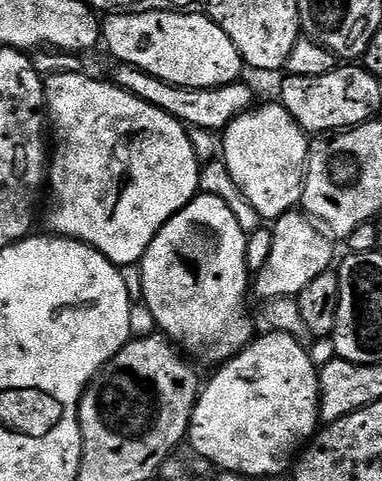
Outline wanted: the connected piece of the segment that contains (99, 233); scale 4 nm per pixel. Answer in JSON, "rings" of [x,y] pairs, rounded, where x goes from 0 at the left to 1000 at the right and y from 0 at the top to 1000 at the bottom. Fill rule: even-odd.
{"rings":[[[141,150],[120,160],[113,177],[113,206],[118,210],[118,233],[128,243],[128,274],[144,281],[144,308],[139,299],[139,314],[128,324],[128,399],[134,391],[134,443],[126,445],[123,457],[134,464],[131,480],[149,491],[170,491],[181,499],[207,499],[215,507],[233,507],[238,514],[251,516],[270,534],[275,534],[288,549],[304,553],[319,553],[325,549],[356,549],[361,551],[374,538],[374,530],[390,520],[390,511],[401,503],[401,495],[432,468],[476,437],[476,432],[508,416],[516,401],[524,397],[521,389],[521,360],[526,351],[524,337],[508,324],[505,308],[497,304],[495,287],[490,285],[492,268],[482,260],[471,258],[466,249],[455,249],[442,237],[432,237],[432,229],[411,229],[411,220],[390,220],[390,212],[380,212],[369,204],[359,204],[348,195],[338,195],[327,187],[317,187],[298,175],[298,170],[283,170],[280,175],[270,166],[246,166],[238,154],[212,154],[191,150]]]}

